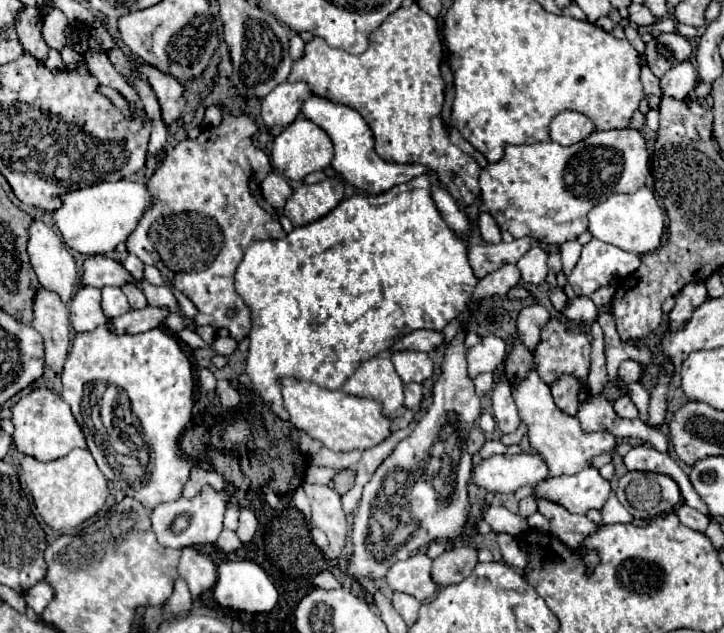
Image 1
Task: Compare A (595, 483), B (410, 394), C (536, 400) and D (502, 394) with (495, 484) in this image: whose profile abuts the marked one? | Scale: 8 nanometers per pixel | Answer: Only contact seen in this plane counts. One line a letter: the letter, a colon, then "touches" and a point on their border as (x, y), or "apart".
A: touches (540, 481)
B: apart
C: touches (544, 461)
D: apart

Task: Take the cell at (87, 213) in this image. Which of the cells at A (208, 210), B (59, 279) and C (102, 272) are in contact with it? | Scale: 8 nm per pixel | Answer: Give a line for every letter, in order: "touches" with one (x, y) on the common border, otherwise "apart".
A: touches (144, 213)
B: touches (65, 242)
C: touches (96, 254)

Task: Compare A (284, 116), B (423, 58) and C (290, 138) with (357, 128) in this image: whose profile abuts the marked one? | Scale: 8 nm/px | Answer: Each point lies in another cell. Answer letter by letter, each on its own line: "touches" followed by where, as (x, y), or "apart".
A: touches (304, 103)
B: touches (371, 132)
C: touches (325, 133)

